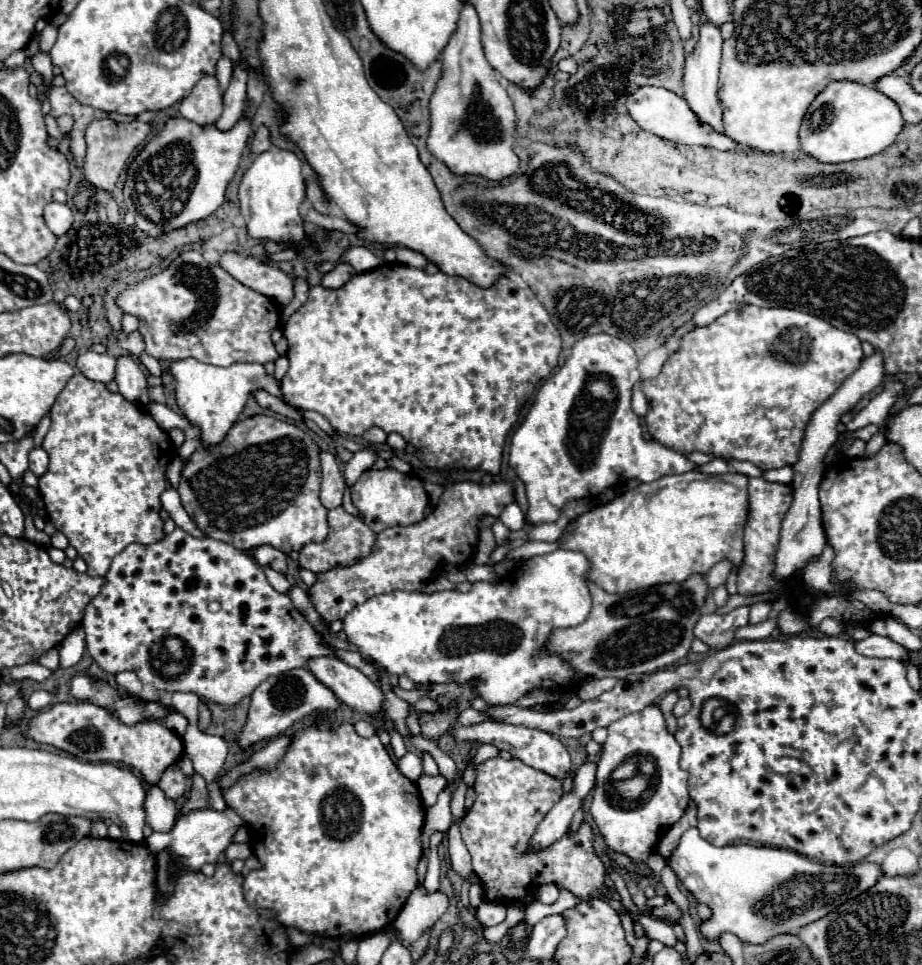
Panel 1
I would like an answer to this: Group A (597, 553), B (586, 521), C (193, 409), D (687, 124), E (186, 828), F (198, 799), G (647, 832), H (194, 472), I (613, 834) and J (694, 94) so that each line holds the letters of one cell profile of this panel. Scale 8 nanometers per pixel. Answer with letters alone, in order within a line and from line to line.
A B
C
D
E
F
G I
H
J

